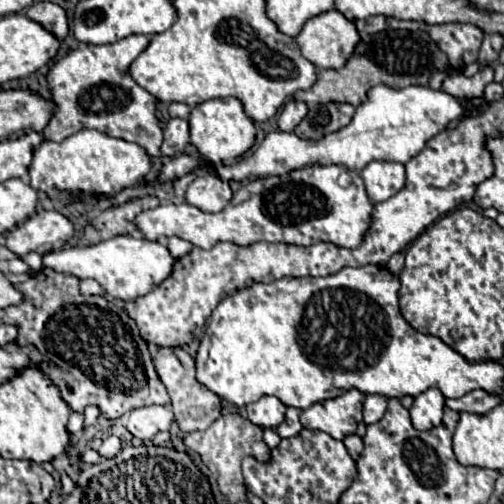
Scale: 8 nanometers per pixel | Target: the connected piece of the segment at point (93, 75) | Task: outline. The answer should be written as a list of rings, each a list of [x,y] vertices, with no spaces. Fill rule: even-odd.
[[[133,34],[115,44],[79,44],[79,48],[57,60],[47,72],[47,84],[55,108],[49,124],[43,128],[45,140],[61,142],[83,128],[91,128],[113,138],[135,142],[151,156],[159,158],[163,132],[155,116],[157,100],[139,84],[135,84],[127,72],[129,64],[147,48],[147,44],[147,36]]]

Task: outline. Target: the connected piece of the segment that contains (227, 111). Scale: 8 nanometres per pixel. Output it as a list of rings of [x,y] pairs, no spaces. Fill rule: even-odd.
[[[213,98],[197,104],[189,114],[191,144],[209,162],[229,162],[243,156],[255,142],[255,126],[245,116],[243,104],[237,98]]]

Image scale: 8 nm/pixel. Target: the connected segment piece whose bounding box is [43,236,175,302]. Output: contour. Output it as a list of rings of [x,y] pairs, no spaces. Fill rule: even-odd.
[[[115,236],[109,240],[103,240],[93,246],[83,248],[67,248],[59,252],[49,252],[43,256],[43,266],[53,268],[57,272],[69,272],[77,278],[93,278],[101,284],[101,288],[119,300],[135,300],[143,294],[149,294],[155,286],[159,286],[173,270],[175,258],[169,254],[169,250],[159,244],[145,238],[133,238],[133,236]]]

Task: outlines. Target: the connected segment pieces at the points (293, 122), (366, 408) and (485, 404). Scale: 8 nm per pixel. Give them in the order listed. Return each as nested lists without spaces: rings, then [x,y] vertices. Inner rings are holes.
[[[289,100],[289,102],[283,106],[283,110],[281,110],[279,118],[277,118],[279,130],[291,132],[291,130],[305,118],[305,114],[307,114],[307,104],[305,104],[305,102]]]
[[[371,394],[365,398],[365,404],[363,404],[363,422],[365,424],[375,424],[377,420],[383,418],[387,410],[387,398],[381,396],[381,394]]]
[[[473,390],[461,398],[447,400],[445,404],[455,412],[471,412],[471,414],[487,414],[491,408],[495,408],[499,402],[503,402],[503,396],[489,394],[485,390]]]

